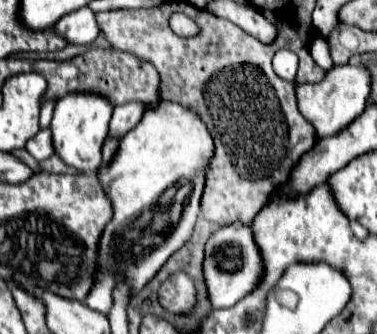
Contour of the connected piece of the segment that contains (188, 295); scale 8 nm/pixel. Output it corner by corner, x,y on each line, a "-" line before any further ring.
185,273
171,275
159,289
161,305
173,313
189,313
195,305
195,287

